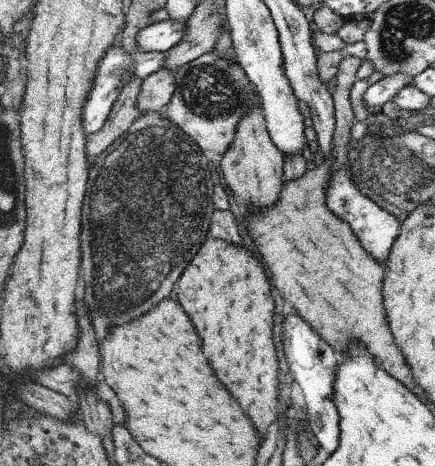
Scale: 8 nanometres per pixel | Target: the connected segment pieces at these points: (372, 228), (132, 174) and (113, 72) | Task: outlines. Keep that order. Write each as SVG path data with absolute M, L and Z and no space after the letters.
M347 164L334 170L329 176L327 186L326 204L327 209L335 214L341 221L344 221L353 230L353 233L364 247L364 250L379 263L388 260L391 246L399 235L401 222L396 216L382 209L376 202L372 201L361 192L352 180L351 169Z
M148 111L142 113L124 134L121 134L100 156L92 161L89 166L90 172L88 178L88 190L82 206L82 272L84 272L84 286L86 286L86 296L84 304L88 308L90 322L94 326L94 334L98 336L98 342L104 340L110 334L110 328L114 326L126 326L132 320L144 316L148 310L152 310L160 300L168 298L176 280L182 276L184 269L190 264L194 255L199 251L198 248L204 244L209 234L211 225L211 216L215 211L212 203L212 185L209 178L209 165L207 159L203 156L198 144L186 134L179 126L169 122L168 118L163 118L159 111Z
M114 44L107 50L107 53L99 62L99 67L95 76L94 86L89 92L86 104L83 108L82 122L86 135L97 133L106 122L113 104L116 102L122 87L131 79L132 75L144 80L152 73L158 72L165 66L167 52L136 52L129 53L121 48L119 44Z

